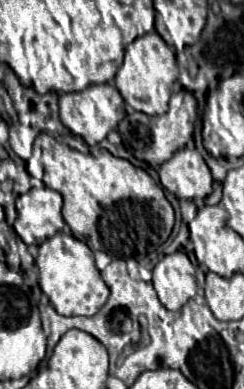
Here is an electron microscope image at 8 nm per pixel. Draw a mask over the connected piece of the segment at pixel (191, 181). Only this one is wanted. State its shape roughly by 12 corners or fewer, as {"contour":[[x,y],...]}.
{"contour":[[195,149],[159,167],[161,185],[179,199],[205,199],[213,177]]}

